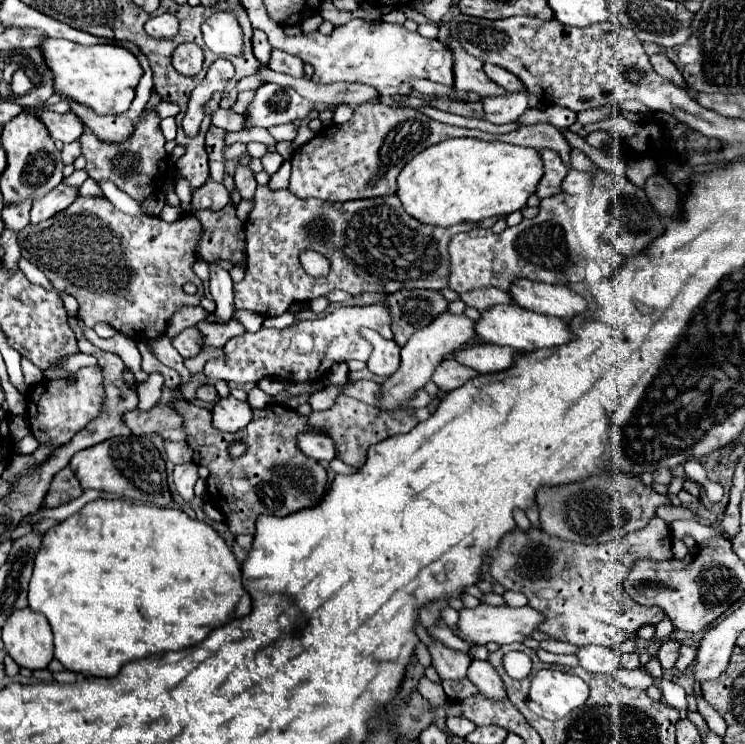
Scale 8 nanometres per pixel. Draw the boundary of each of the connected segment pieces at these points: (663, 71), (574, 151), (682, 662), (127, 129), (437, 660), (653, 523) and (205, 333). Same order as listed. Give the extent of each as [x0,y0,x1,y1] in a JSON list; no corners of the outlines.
[[650,53,684,85],[570,148,597,172],[676,645,696,671],[68,101,134,143],[428,637,472,679],[488,517,672,647],[196,319,244,347]]

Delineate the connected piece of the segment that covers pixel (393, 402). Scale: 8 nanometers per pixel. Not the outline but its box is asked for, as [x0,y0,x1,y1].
[380,311,474,409]

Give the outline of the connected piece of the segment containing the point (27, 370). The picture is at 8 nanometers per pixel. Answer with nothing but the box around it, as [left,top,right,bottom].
[22,359,44,386]

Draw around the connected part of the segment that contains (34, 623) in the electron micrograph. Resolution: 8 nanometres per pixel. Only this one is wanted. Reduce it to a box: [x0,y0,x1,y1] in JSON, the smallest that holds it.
[2,607,54,669]

